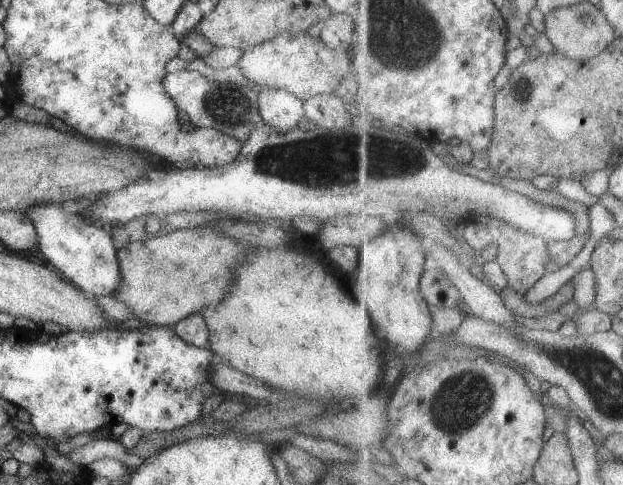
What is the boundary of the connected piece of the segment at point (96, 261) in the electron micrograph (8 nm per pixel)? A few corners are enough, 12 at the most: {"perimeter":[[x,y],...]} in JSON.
{"perimeter":[[61,203],[25,214],[46,261],[83,292],[121,282],[108,229]]}

